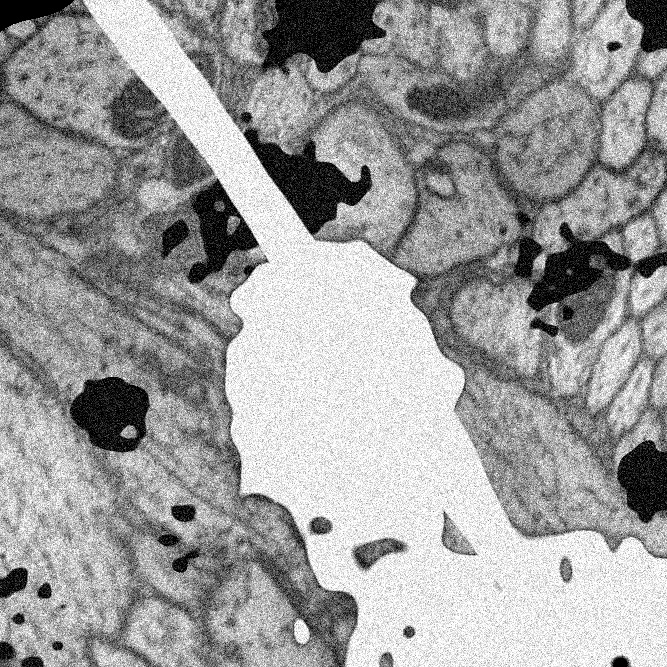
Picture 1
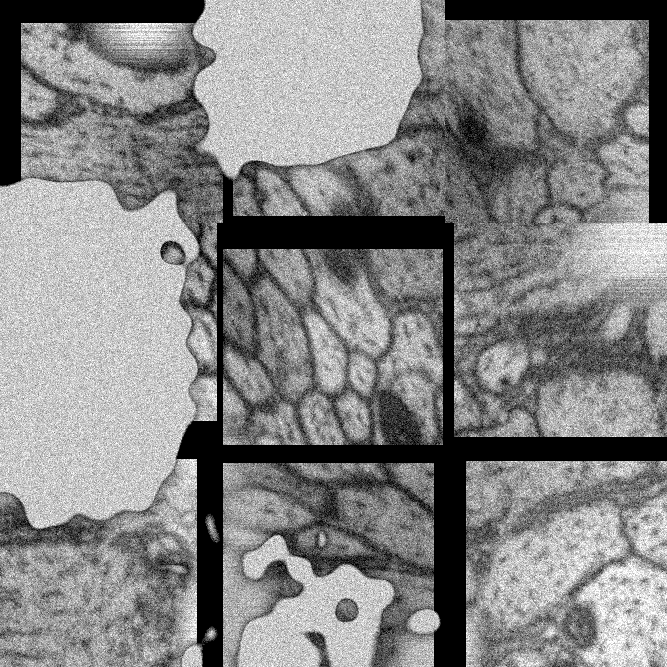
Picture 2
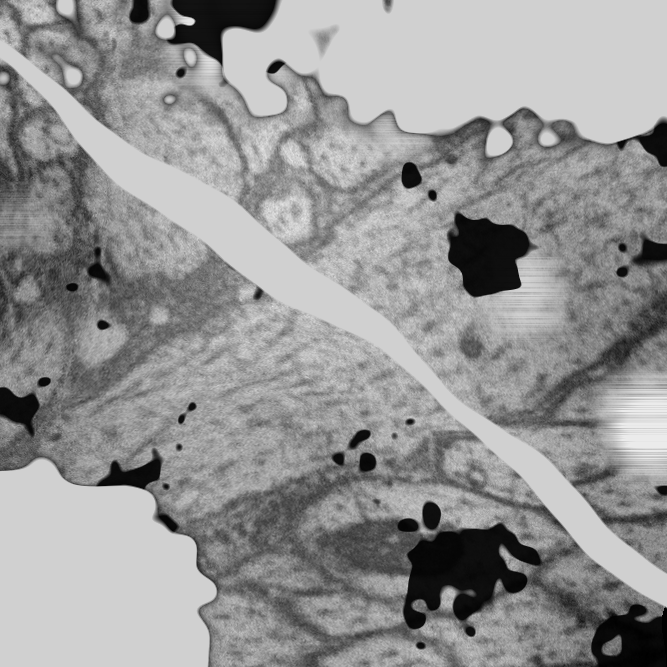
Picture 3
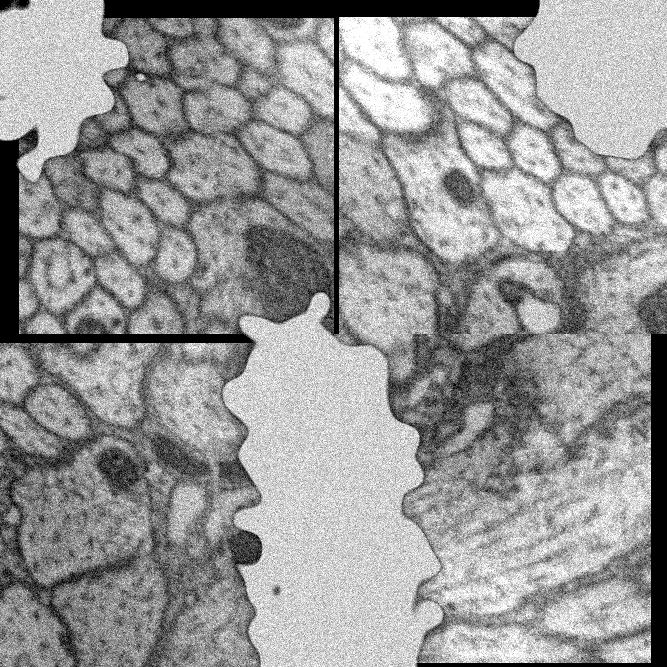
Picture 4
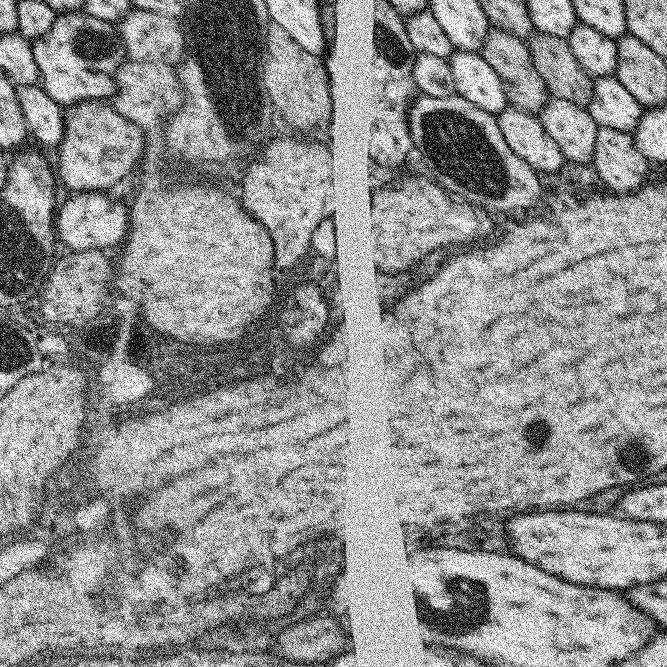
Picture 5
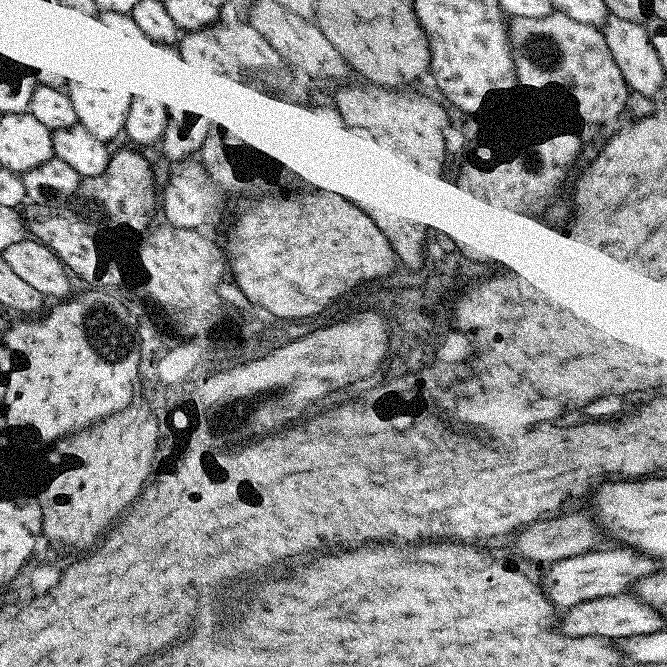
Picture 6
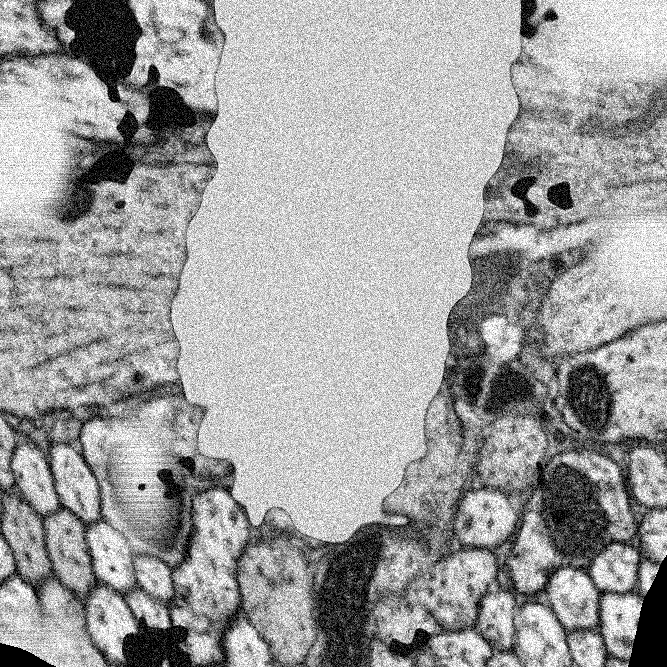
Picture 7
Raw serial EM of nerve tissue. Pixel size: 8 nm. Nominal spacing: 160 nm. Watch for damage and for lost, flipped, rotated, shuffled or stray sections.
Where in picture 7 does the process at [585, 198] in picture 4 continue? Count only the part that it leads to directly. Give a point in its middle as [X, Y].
[75, 487]

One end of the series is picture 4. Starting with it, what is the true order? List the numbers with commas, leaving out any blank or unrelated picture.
4, 6, 1, 7, 5, 3, 2

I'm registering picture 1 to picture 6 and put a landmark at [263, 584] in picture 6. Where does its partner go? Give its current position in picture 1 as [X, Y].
[3, 362]

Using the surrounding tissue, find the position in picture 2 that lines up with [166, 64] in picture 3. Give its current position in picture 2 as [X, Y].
[545, 112]

